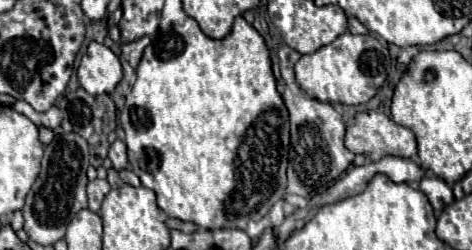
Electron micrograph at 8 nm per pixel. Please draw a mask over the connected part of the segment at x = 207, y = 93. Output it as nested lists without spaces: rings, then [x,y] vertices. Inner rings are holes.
[[[239,16],[235,20],[231,34],[221,38],[221,40],[213,40],[213,38],[205,36],[193,18],[187,18],[183,24],[173,26],[167,32],[159,32],[143,52],[143,58],[141,58],[139,68],[137,68],[137,80],[131,88],[131,94],[125,100],[125,108],[119,114],[119,122],[125,130],[125,144],[127,144],[131,170],[139,176],[139,180],[145,188],[149,188],[157,194],[157,206],[169,218],[195,222],[197,226],[201,226],[205,230],[219,230],[219,228],[245,230],[251,220],[255,220],[255,222],[261,220],[271,210],[271,206],[285,196],[285,186],[287,186],[285,170],[287,170],[287,154],[289,154],[287,108],[285,108],[281,94],[277,92],[277,86],[275,86],[275,78],[271,72],[271,60],[269,60],[265,40],[261,38],[261,34],[251,24],[245,22],[243,16]]]

